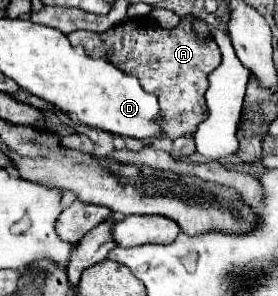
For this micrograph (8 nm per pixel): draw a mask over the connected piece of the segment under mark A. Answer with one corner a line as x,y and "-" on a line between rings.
145,16
145,18
129,18
129,20
109,28
105,32
73,32
73,34
67,34
67,38
73,46
83,46
85,52
91,58
105,58
107,62
111,62
113,66
117,66
125,74
137,76
139,82
143,84
143,88
147,92
153,92
159,98
161,114
157,116
157,122
161,122
161,136
141,140
147,146
151,146
159,138
175,140
179,136
193,136
195,124
201,122
201,118
205,118
207,76
209,76
209,72
213,72
221,64
221,54
219,54
219,48
213,42
211,36
207,36
207,38
197,36
197,32
193,30
193,20
195,20
195,16
183,16
181,22
175,28
167,30
167,28
161,28
153,18

